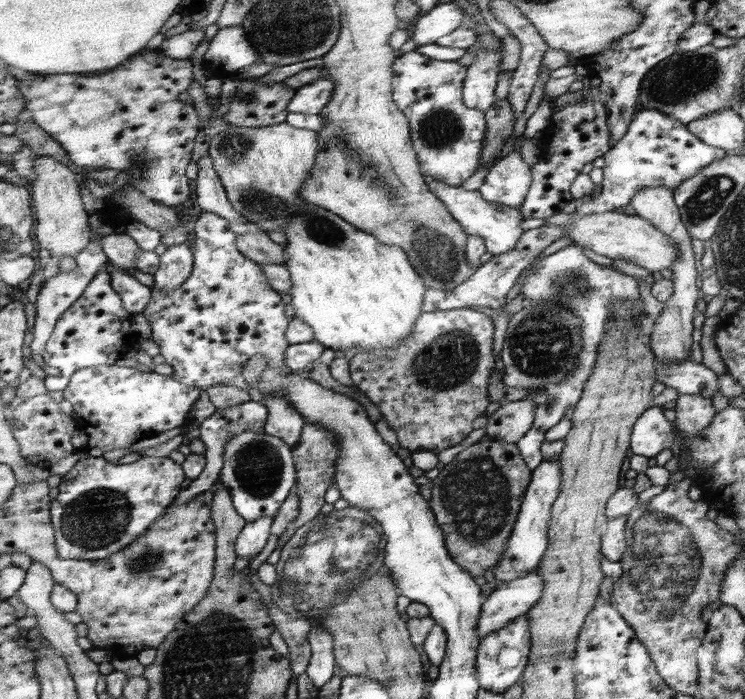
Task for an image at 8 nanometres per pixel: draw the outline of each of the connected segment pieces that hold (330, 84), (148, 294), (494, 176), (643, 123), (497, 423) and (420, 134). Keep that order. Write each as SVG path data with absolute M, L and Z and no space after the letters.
M325 72L319 74L317 79L297 90L297 95L290 100L290 112L304 115L320 115L334 94L337 84Z
M107 265L107 272L112 276L113 288L121 295L125 309L132 315L143 312L152 298L152 288L140 283L134 275L120 267Z
M517 139L514 150L490 168L477 191L493 204L519 207L524 202L532 182L530 172L530 164L526 164L520 155L520 140Z
M641 108L633 117L629 131L603 157L606 166L602 191L597 197L592 197L588 203L578 201L575 214L586 216L598 212L615 211L620 206L629 209L633 196L638 191L656 187L666 187L676 190L682 182L696 176L702 168L715 164L728 155L722 148L714 148L705 144L700 137L680 124L680 121L670 118L662 111Z
M520 399L500 405L498 410L488 416L485 426L493 439L518 442L534 422L535 404L530 399Z
M416 50L400 54L393 62L393 100L409 118L421 172L454 186L461 185L478 171L488 130L485 113L466 107L464 82L467 71L467 66L458 61L435 60Z

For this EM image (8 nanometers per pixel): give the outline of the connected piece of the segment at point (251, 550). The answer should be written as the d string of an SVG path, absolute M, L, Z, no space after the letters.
M261 516L253 521L248 521L242 527L241 534L237 536L236 551L238 558L250 560L255 558L260 551L266 546L266 541L272 535L272 516Z

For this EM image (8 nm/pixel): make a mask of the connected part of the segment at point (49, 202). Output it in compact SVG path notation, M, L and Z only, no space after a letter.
M40 156L34 160L32 192L34 195L34 212L37 217L37 240L42 249L50 252L50 259L44 266L44 279L60 273L59 262L65 256L75 257L89 247L94 232L89 228L89 215L82 205L78 184L80 176L68 169L66 165L48 157Z

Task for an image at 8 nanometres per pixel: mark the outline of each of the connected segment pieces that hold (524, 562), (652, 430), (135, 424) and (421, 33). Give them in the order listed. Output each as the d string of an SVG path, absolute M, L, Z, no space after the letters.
M556 458L544 459L532 470L532 478L525 494L521 498L521 508L517 514L517 520L513 526L512 534L505 545L505 551L499 560L494 576L501 582L512 582L518 578L524 578L526 574L539 568L543 554L546 552L549 540L548 531L550 526L551 506L559 497L562 484L561 466Z
M654 405L641 415L633 427L632 454L654 457L674 444L675 424L664 417L662 407Z
M102 365L74 373L64 397L72 403L72 416L80 430L86 432L86 454L102 457L108 450L130 448L141 438L178 428L188 422L192 404L202 396L194 385L182 384L154 371L139 372L136 367Z
M455 2L438 3L413 25L414 35L410 39L416 43L416 48L435 43L438 38L460 27L464 17L465 12Z

